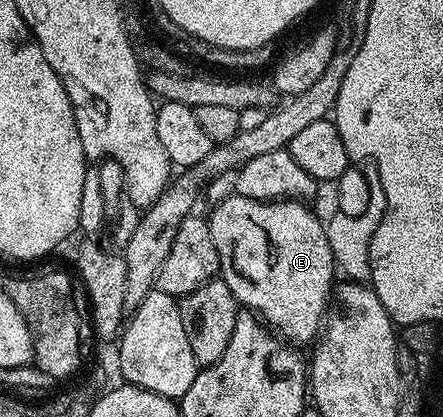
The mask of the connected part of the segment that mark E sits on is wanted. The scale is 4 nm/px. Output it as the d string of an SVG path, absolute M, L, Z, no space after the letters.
M234 195L212 206L213 214L207 217L215 251L219 251L220 280L231 287L238 306L257 314L278 337L297 347L305 347L320 334L335 288L331 243L327 243L322 218L317 218L309 208L300 201L256 201Z

